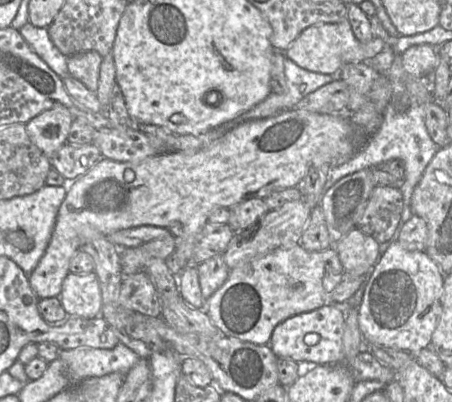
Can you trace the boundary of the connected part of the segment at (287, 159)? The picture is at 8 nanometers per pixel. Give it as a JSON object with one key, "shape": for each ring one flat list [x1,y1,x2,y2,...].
{"shape":[[289,109,268,118,240,123,200,151,160,153,137,163,102,157,86,174,68,184,45,253,28,275,30,286,39,299,59,297,63,281,70,273,70,261,80,250,82,229,96,229,108,237,122,229,145,225,169,228,172,223,179,222,183,232,181,237,175,237,174,253,183,269,192,264,196,236,213,210,219,207,229,209,251,198,265,198,275,190,297,187,310,168,341,165,359,152,368,139,351,124,347,113,319,114]]}

